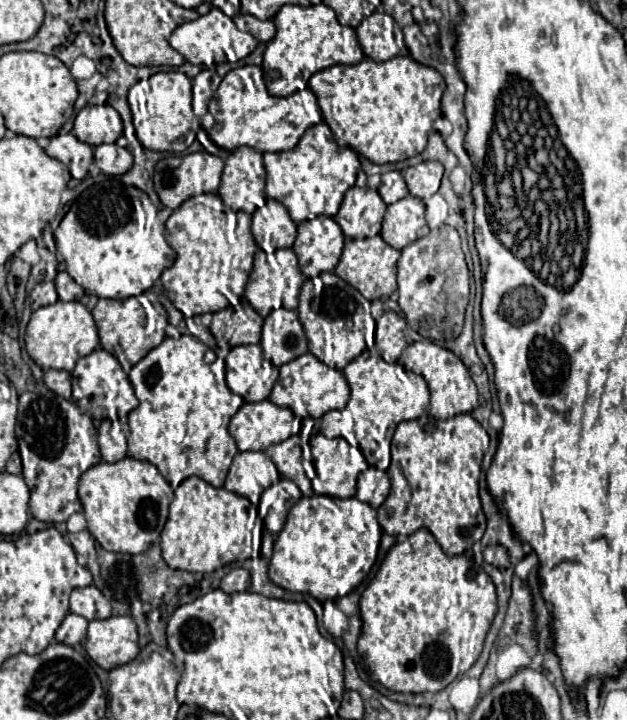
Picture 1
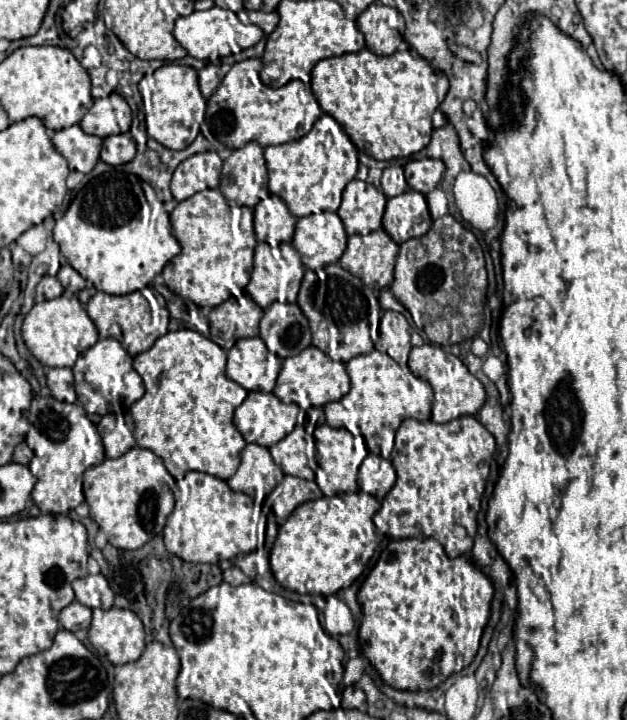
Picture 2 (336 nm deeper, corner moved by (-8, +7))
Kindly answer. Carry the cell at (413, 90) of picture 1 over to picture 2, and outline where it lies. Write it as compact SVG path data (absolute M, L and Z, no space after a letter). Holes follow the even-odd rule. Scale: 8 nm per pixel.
M363 48L353 54L317 62L311 72L311 90L321 110L333 116L345 128L345 132L349 132L349 138L361 152L373 156L375 160L393 160L407 158L429 144L433 132L431 116L439 108L447 92L447 88L439 88L439 78L441 72L435 70L419 54L395 52L391 56L377 56L369 48Z

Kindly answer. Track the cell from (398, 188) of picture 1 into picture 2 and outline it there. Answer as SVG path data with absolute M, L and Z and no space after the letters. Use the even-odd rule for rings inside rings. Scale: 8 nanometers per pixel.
M389 166L383 170L381 176L381 190L385 192L387 198L393 198L397 194L403 194L407 190L407 182L403 176L403 168L401 166Z

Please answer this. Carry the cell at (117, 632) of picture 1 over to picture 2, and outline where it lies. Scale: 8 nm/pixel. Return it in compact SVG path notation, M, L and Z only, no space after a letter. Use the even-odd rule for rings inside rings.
M95 608L89 642L111 664L127 664L137 660L145 650L143 624L131 610Z

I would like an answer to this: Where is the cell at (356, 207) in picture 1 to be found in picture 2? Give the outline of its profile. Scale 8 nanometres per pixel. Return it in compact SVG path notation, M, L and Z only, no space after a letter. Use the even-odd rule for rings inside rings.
M353 180L343 190L343 202L337 210L347 234L369 234L381 228L387 196L373 184Z

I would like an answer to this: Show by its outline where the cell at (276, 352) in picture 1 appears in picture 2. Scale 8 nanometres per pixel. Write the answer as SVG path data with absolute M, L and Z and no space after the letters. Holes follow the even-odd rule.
M273 302L261 318L259 336L279 358L297 356L311 346L311 328L297 304Z

